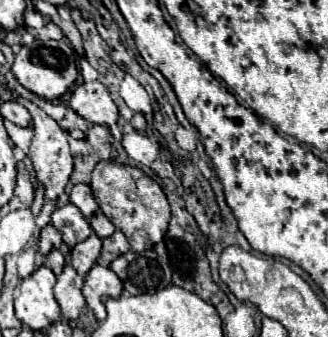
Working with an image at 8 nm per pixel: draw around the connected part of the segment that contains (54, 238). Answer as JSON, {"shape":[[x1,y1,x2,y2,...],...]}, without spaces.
{"shape":[[48,224,46,228,42,228,42,232,40,232,40,244,38,244,38,252,42,256,46,256,54,248,60,248,60,244,62,244,60,232,52,224]]}

